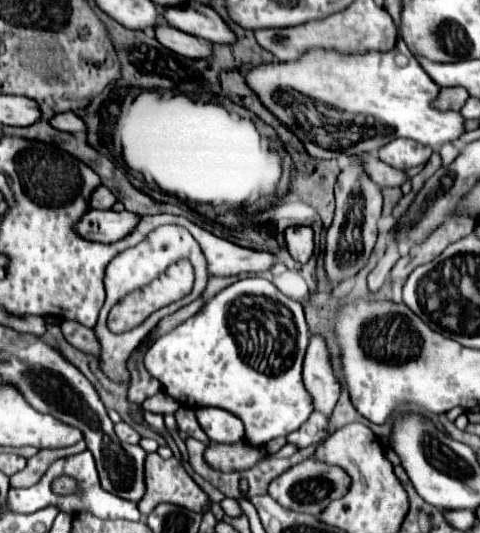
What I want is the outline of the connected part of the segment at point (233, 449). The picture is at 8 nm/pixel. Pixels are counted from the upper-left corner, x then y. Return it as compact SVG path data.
M246 441L210 443L210 447L204 451L204 457L220 471L242 471L252 467L262 457L262 447L254 447Z

